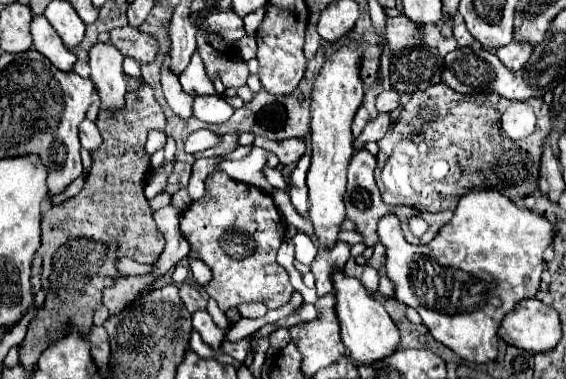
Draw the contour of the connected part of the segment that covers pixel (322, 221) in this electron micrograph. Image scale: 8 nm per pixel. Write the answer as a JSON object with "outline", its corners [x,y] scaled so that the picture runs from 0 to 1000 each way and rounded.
{"outline":[[[634,111],[606,121],[571,169],[557,206],[549,253],[549,443],[542,454],[546,496],[546,586],[553,591],[557,628],[567,660],[585,660],[599,639],[602,586],[613,575],[610,559],[610,496],[613,496],[613,438],[627,401],[620,317],[641,269],[645,232],[634,206]]]}

